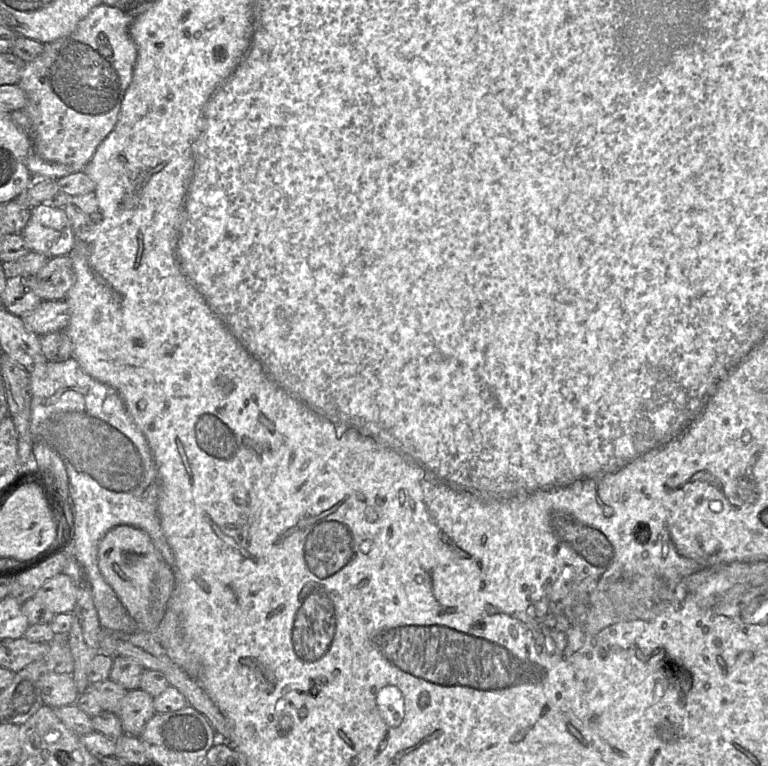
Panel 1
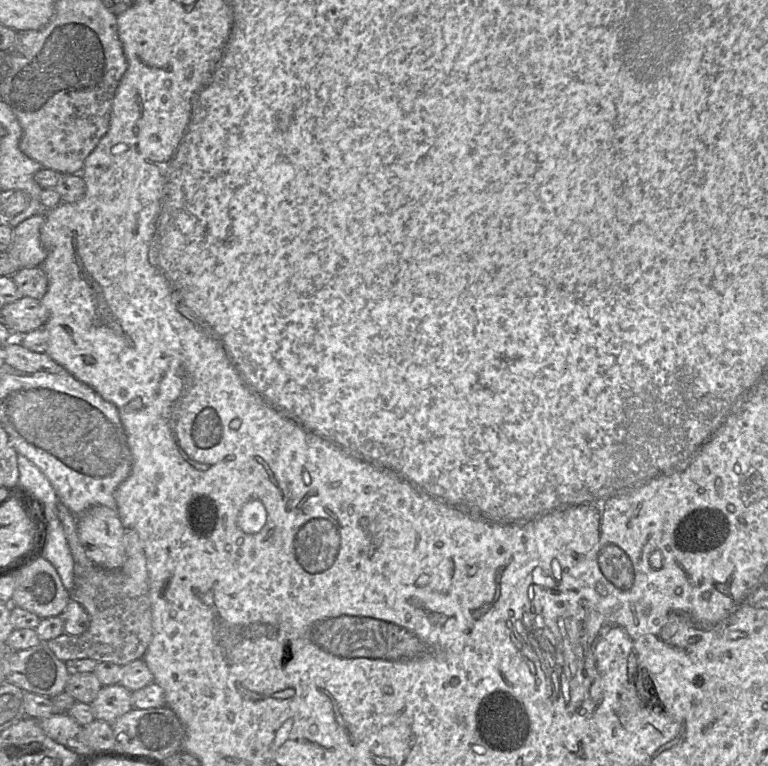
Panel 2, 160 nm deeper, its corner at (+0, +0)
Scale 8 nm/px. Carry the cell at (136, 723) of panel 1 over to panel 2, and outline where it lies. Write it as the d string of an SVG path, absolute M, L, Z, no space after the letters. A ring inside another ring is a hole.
M120 684L102 686L90 705L96 720L112 724L133 709L132 691Z

